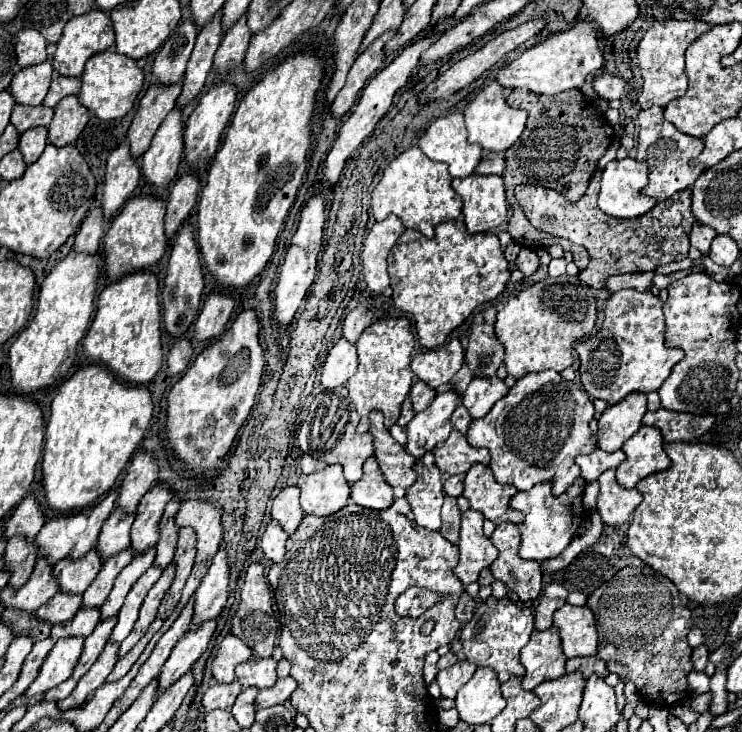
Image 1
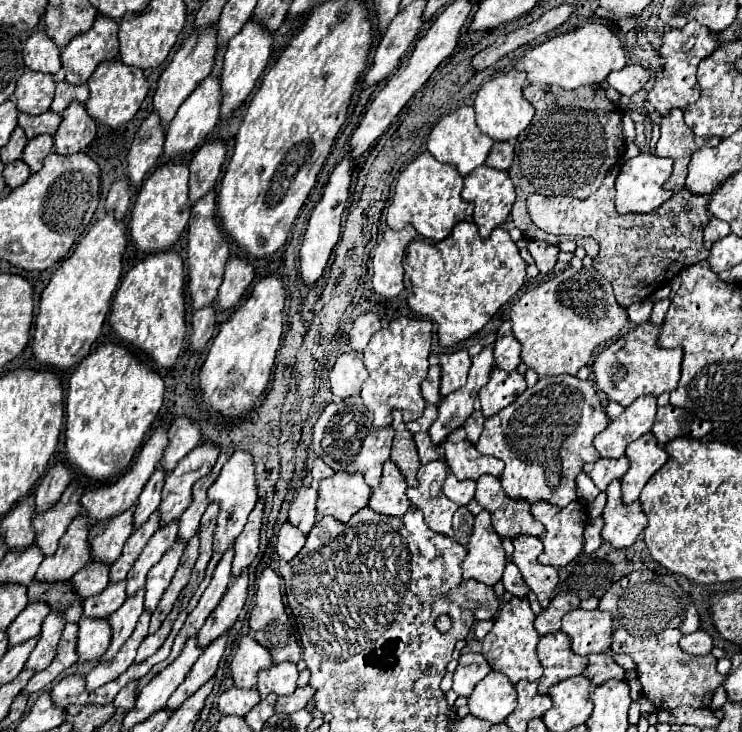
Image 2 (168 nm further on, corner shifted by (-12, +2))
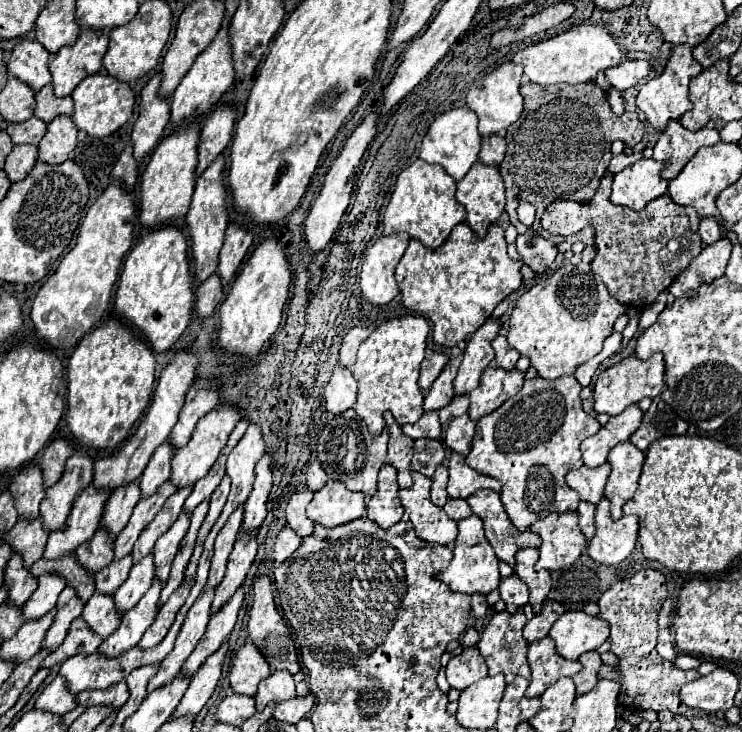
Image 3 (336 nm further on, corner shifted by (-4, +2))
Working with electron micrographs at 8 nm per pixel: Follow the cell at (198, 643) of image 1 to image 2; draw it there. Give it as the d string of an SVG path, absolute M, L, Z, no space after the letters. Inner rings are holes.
M244 570L240 576L236 576L230 582L220 604L216 606L216 610L208 616L208 620L200 628L200 632L198 632L200 648L206 648L210 644L210 640L228 632L234 626L240 610L244 608L246 596L248 596L248 572Z

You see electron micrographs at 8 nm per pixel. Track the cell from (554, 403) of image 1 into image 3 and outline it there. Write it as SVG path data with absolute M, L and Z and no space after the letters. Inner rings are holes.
M536 376L532 380L526 380L522 390L516 396L512 396L500 408L482 416L476 422L476 434L472 438L472 448L466 456L466 462L470 468L482 474L494 476L502 482L500 500L504 504L504 510L510 522L518 530L526 530L532 522L548 516L550 512L562 514L562 512L578 508L578 494L572 488L568 488L566 474L582 466L580 442L588 436L594 436L600 430L598 420L590 416L588 412L584 412L580 392L582 392L582 386L578 384L574 376L562 376L556 380L544 380Z

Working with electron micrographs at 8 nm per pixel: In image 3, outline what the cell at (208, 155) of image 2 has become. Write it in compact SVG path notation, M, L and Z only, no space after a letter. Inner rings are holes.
M218 108L208 118L204 118L200 142L198 142L198 168L196 176L200 176L214 158L218 158L228 142L232 140L236 112L232 108Z

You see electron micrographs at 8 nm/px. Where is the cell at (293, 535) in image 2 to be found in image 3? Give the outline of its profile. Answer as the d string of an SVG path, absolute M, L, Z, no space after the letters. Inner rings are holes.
M282 528L276 542L274 542L274 560L284 562L292 556L292 552L302 544L302 538L292 528Z

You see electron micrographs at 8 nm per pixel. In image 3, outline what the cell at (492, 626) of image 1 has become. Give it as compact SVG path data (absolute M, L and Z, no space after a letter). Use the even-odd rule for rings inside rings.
M504 610L504 612L496 612L490 618L488 626L482 630L480 642L478 642L478 650L484 656L484 660L488 664L488 672L492 676L502 672L506 676L506 682L512 682L516 674L520 674L524 678L530 678L530 666L528 666L528 660L526 660L528 642L522 636L522 626L524 624L526 624L526 616L524 616L522 610L516 610L514 614Z

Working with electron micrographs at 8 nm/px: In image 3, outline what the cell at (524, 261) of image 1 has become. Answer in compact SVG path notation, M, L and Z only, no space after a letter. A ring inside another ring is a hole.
M526 232L526 234L518 236L516 246L518 246L518 252L520 252L524 264L528 264L534 272L548 270L558 254L558 250L552 242L544 240L540 234L534 234L534 232Z

